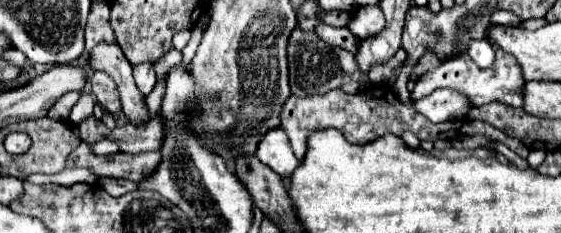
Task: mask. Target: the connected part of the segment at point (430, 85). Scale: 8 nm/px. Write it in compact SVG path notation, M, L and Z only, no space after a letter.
M494 48L494 50L496 50L496 60L486 70L480 70L470 58L464 58L464 56L444 60L438 68L430 70L428 74L424 74L416 82L416 86L412 90L412 100L424 98L438 88L450 88L450 90L462 92L468 98L468 102L474 106L490 104L490 102L502 102L508 106L522 108L522 84L524 84L524 80L522 80L522 72L518 72L518 62L510 54L502 52L500 48Z

